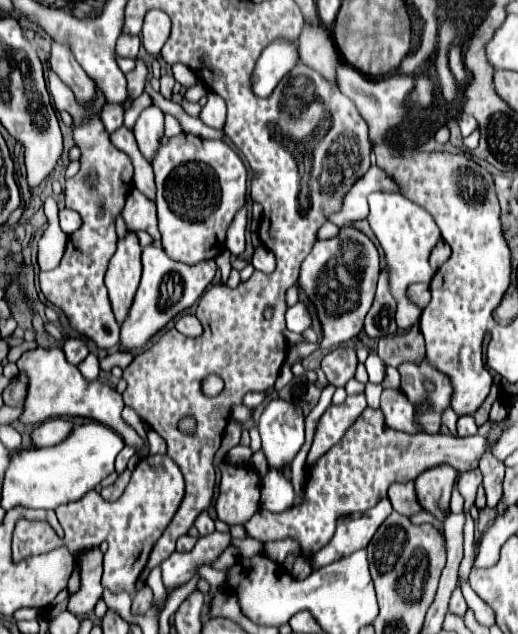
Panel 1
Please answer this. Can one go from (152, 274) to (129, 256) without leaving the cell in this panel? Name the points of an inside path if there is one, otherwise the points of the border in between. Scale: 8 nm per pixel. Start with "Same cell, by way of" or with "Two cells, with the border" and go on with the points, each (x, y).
Two cells, with the border (121, 325), (126, 320), (128, 312), (134, 303), (134, 298), (141, 282), (143, 270), (141, 253), (143, 248)

